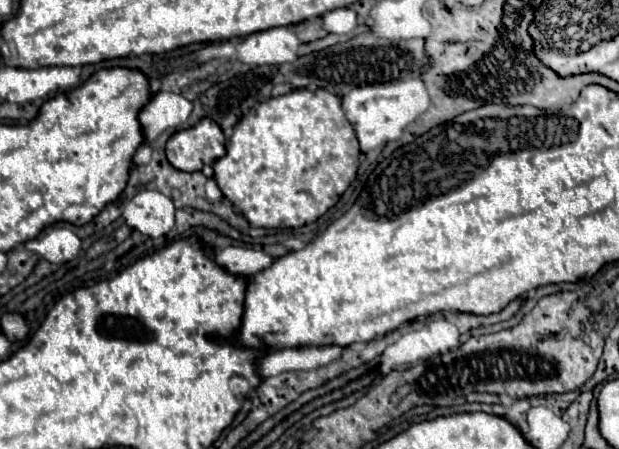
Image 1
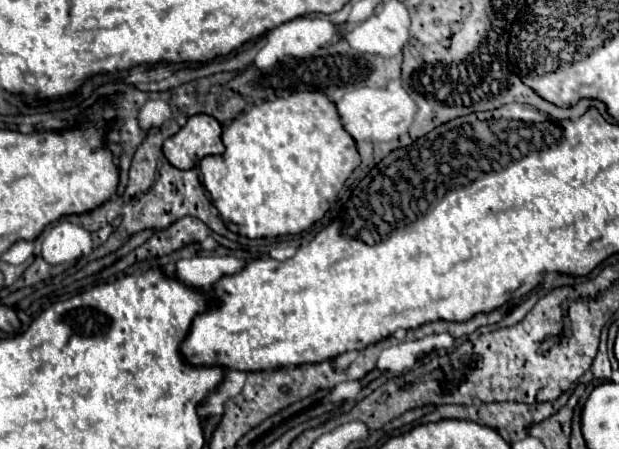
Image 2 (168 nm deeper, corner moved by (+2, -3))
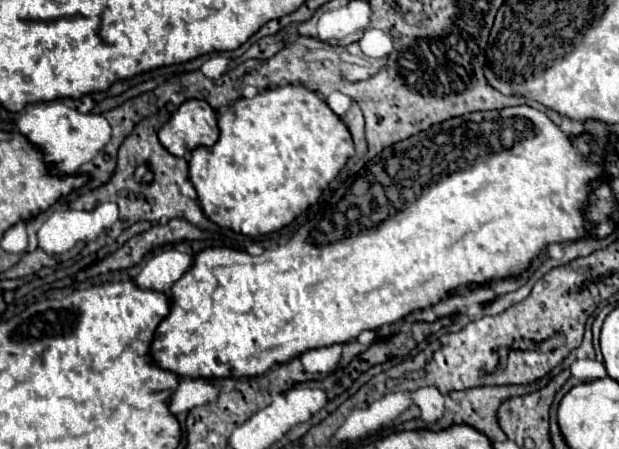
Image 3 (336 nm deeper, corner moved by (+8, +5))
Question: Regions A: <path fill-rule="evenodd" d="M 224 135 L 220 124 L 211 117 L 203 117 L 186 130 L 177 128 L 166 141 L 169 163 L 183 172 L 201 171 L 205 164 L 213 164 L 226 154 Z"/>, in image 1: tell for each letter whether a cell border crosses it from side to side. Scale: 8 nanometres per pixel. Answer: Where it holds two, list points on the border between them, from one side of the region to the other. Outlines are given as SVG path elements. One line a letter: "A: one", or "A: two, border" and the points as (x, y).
A: one

